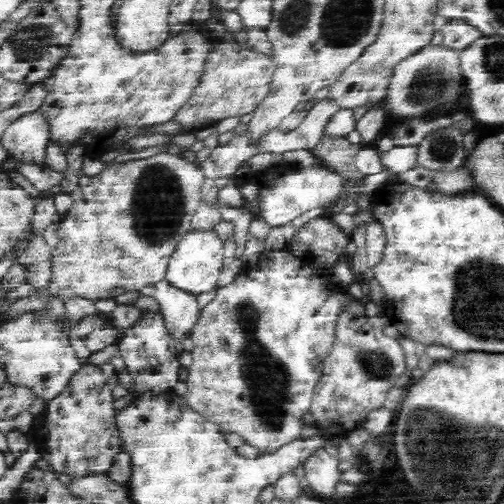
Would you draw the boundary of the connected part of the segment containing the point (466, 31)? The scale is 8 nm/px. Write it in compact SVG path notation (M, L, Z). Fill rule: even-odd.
M439 18L436 29L442 33L444 46L452 51L462 51L483 38L484 33L464 18Z

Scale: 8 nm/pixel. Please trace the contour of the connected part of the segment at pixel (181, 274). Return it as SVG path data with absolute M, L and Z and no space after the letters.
M190 230L178 242L170 255L164 279L186 294L200 296L204 292L217 288L216 281L225 262L223 240L220 240L212 230Z

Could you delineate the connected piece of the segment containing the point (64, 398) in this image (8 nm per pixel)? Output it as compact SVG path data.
M82 365L77 371L74 371L70 378L67 378L66 384L62 387L60 394L47 401L46 418L42 424L46 439L42 442L42 458L46 459L52 470L56 474L68 474L68 476L79 477L91 474L106 474L110 462L114 455L122 448L119 430L114 426L116 414L112 402L114 398L111 395L111 389L106 386L103 372L100 365Z

